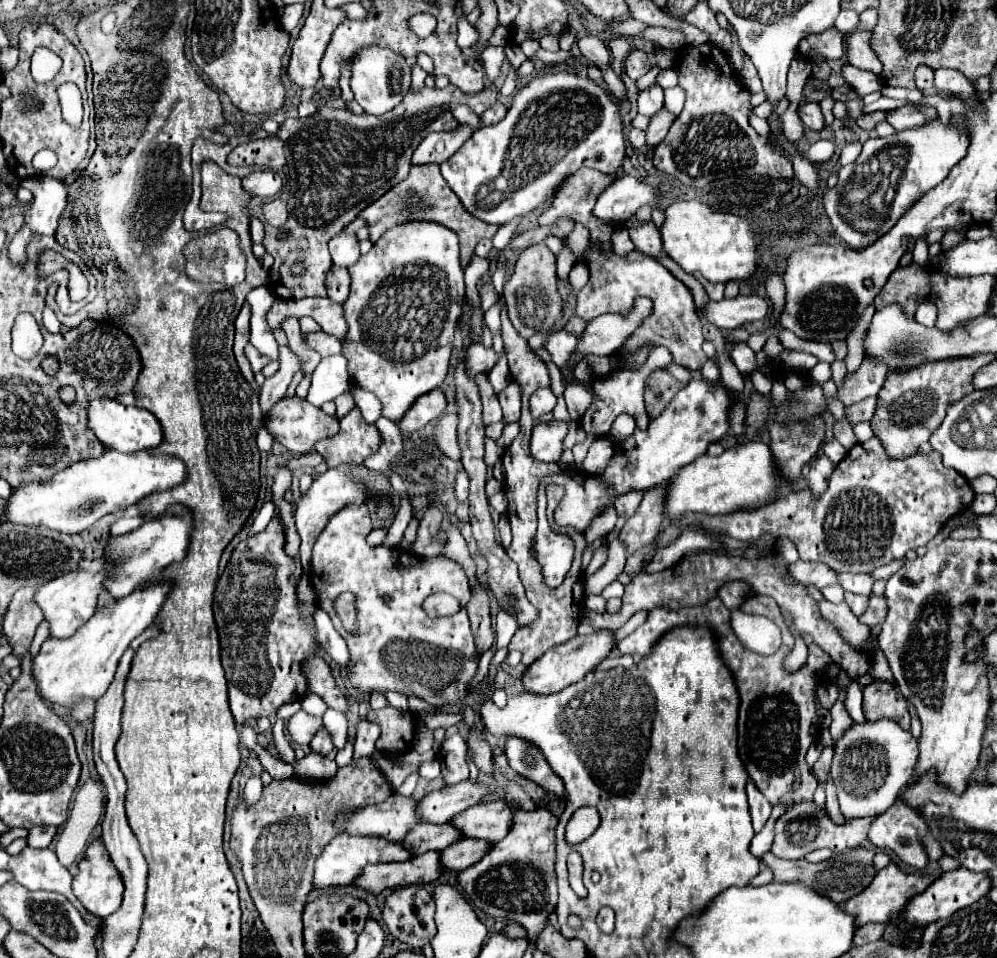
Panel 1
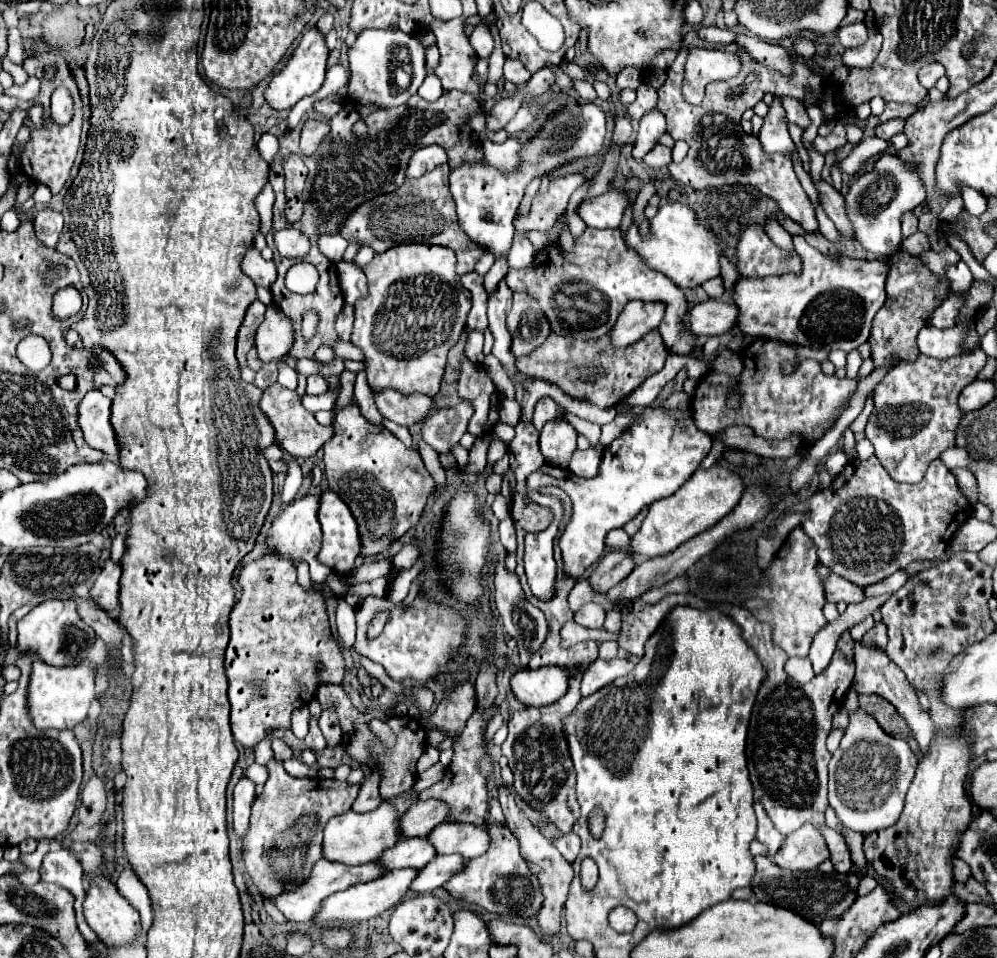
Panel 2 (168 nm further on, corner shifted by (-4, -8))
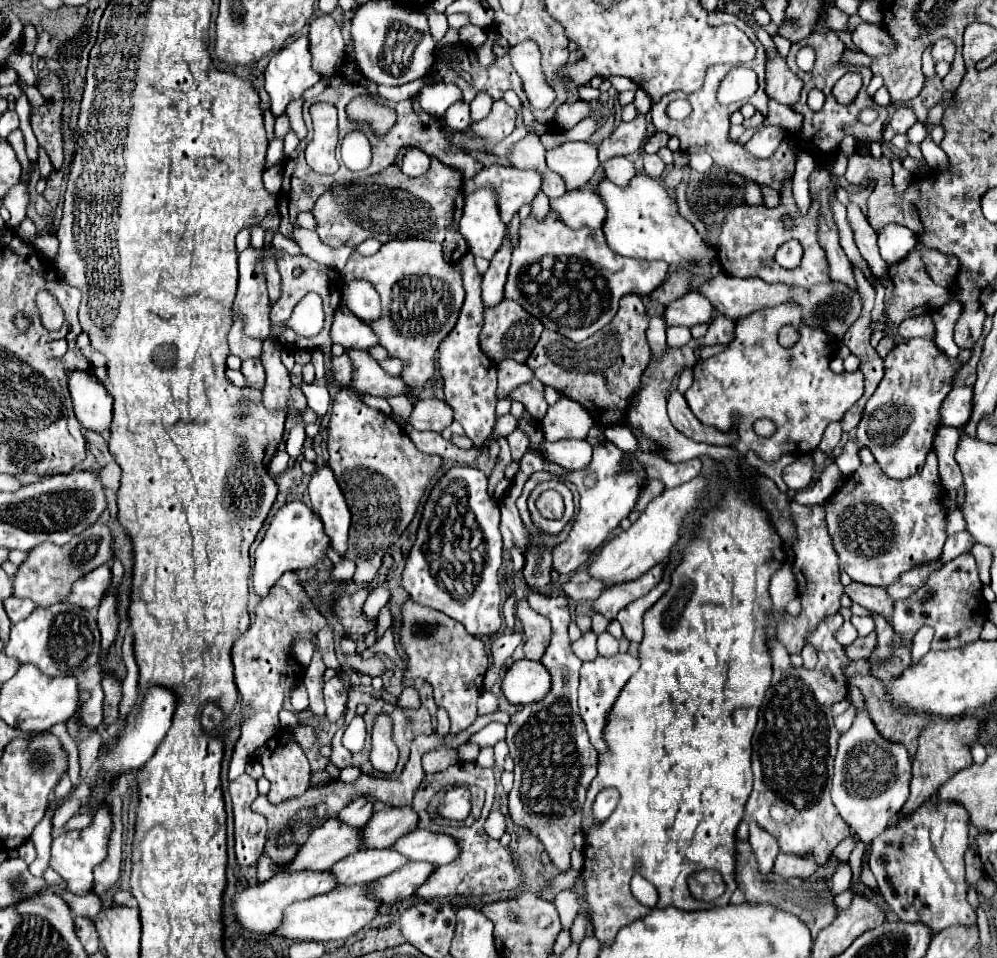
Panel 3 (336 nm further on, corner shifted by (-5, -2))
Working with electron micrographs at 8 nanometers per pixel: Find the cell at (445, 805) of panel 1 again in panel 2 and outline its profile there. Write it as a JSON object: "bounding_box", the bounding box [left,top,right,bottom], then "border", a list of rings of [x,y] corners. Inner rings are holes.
{"bounding_box":[400,800,450,838],"border":[[[418,800],[414,802],[408,812],[400,818],[400,832],[402,838],[424,838],[428,836],[438,824],[446,822],[450,808],[446,802],[440,800]]]}

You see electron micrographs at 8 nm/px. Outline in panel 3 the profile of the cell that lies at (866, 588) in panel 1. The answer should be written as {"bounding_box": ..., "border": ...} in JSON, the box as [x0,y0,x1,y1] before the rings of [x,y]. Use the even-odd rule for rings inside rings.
{"bounding_box":[941,530,973,562],"border":[[[963,530],[963,532],[947,538],[945,550],[943,550],[943,554],[941,554],[941,560],[943,560],[943,562],[949,562],[949,560],[953,560],[953,558],[959,556],[959,554],[969,552],[971,546],[973,546],[973,540],[971,540],[971,536],[967,536],[967,532]]]}

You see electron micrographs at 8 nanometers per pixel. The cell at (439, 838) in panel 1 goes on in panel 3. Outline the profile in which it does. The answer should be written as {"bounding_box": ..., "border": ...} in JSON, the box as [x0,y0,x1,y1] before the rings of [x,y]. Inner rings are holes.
{"bounding_box":[329,848,407,886],"border":[[[391,848],[357,850],[355,854],[331,866],[329,872],[337,880],[337,884],[357,886],[357,884],[369,884],[379,876],[387,876],[387,872],[395,872],[395,868],[401,868],[403,864],[407,864],[407,860],[403,860],[403,856],[399,856],[397,852],[391,852]]]}

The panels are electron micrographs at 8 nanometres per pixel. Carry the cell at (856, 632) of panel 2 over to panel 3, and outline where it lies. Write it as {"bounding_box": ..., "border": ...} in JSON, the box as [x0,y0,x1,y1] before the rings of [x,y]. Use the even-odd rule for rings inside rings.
{"bounding_box":[851,616,873,636],"border":[[[851,616],[851,622],[853,622],[853,626],[857,628],[857,632],[859,632],[859,636],[867,636],[867,634],[871,634],[873,632],[873,620],[871,620],[871,616]]]}

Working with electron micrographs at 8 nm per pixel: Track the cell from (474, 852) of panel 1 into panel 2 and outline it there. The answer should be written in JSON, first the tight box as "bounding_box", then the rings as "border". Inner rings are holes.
{"bounding_box":[412,854,466,892],"border":[[[450,854],[450,856],[438,856],[430,860],[414,880],[412,892],[430,892],[434,888],[444,886],[454,874],[462,872],[466,866],[466,860],[460,854]]]}

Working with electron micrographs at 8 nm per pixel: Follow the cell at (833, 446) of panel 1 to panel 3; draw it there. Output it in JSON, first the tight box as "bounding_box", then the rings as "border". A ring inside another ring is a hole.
{"bounding_box":[818,421,843,454],"border":[[[838,421],[831,423],[829,426],[827,426],[818,448],[821,448],[821,451],[825,452],[826,454],[832,454],[832,451],[841,440],[842,433],[843,430],[841,422]]]}

